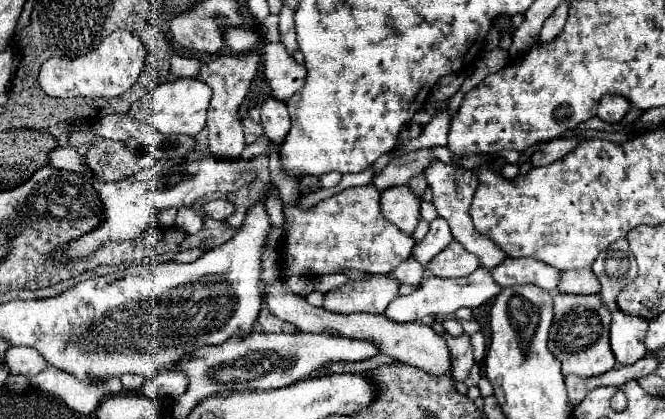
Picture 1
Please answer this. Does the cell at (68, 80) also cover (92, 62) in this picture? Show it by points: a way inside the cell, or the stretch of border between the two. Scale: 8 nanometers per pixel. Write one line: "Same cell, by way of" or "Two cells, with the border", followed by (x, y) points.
Same cell, by way of (82, 73)

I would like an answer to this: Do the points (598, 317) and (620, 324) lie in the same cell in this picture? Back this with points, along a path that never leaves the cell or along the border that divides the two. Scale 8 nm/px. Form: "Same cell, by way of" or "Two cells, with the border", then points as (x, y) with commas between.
Two cells, with the border (612, 312), (612, 319), (609, 331), (609, 341), (611, 349), (613, 350), (613, 355), (615, 356), (617, 363)

